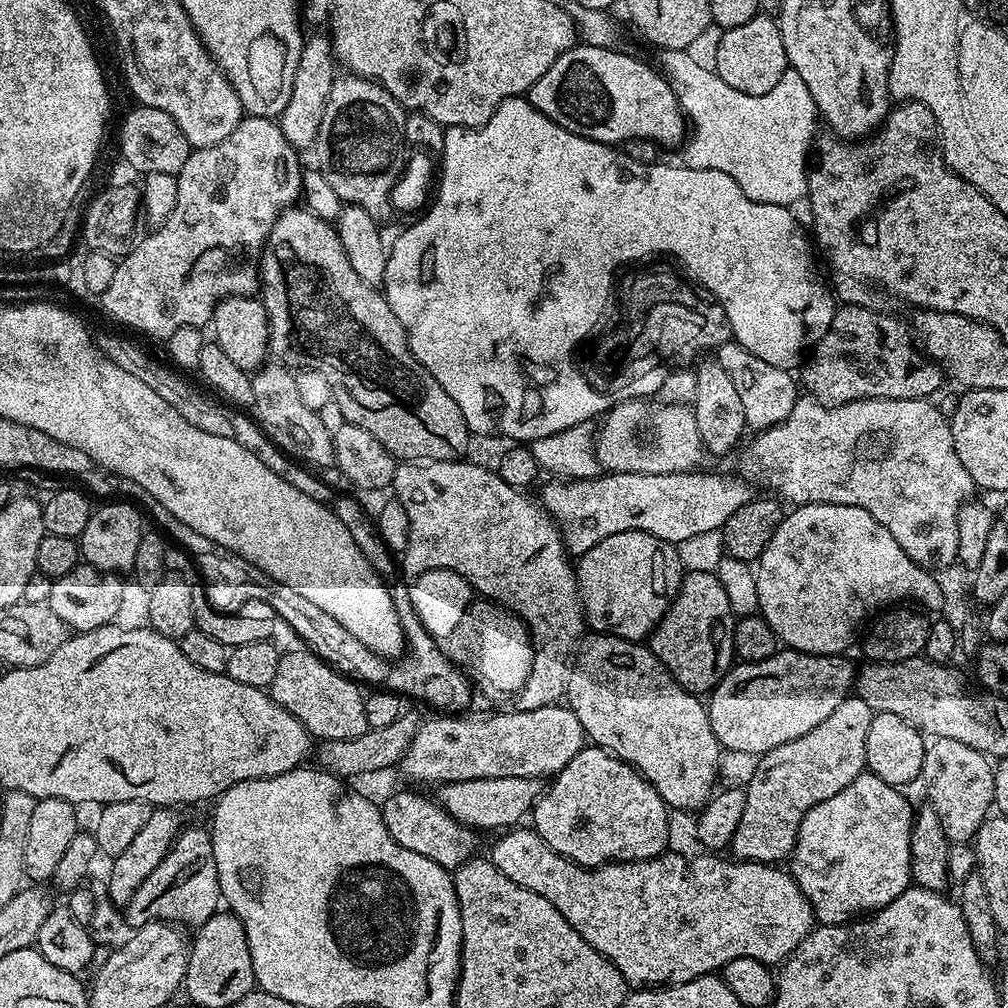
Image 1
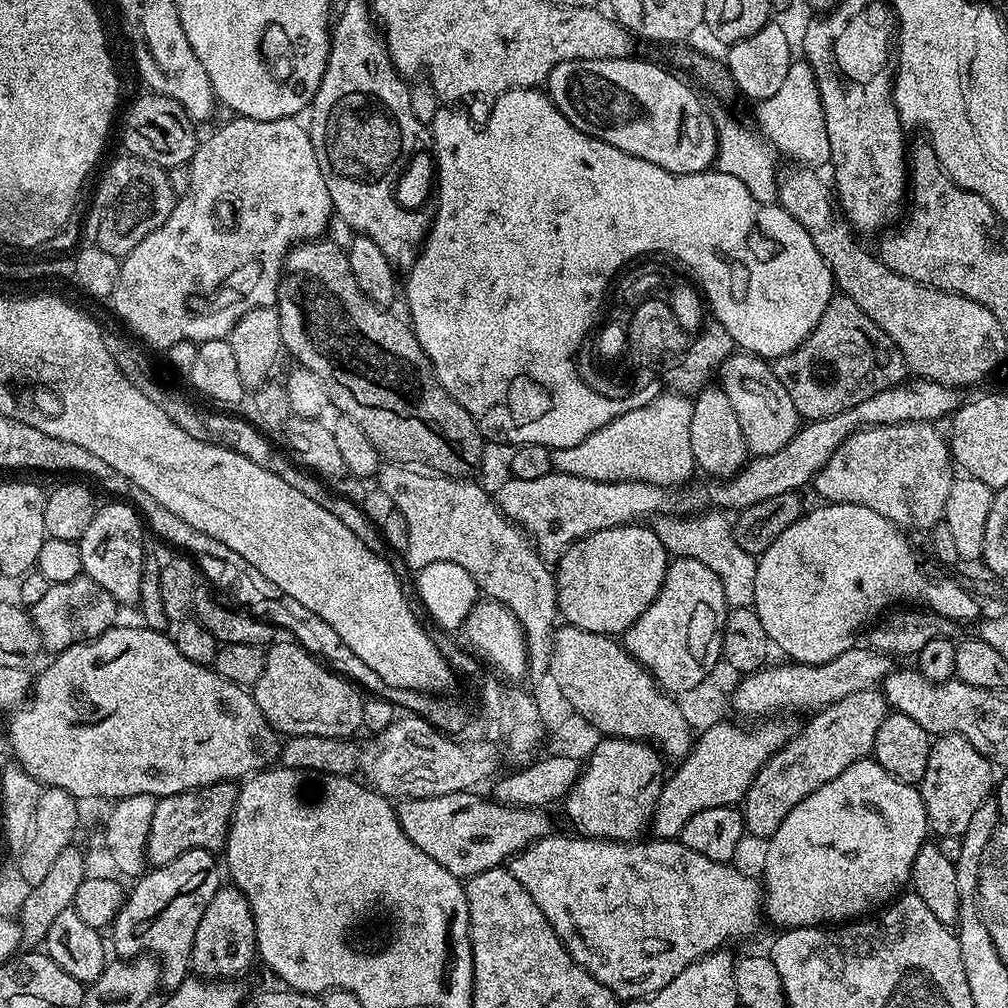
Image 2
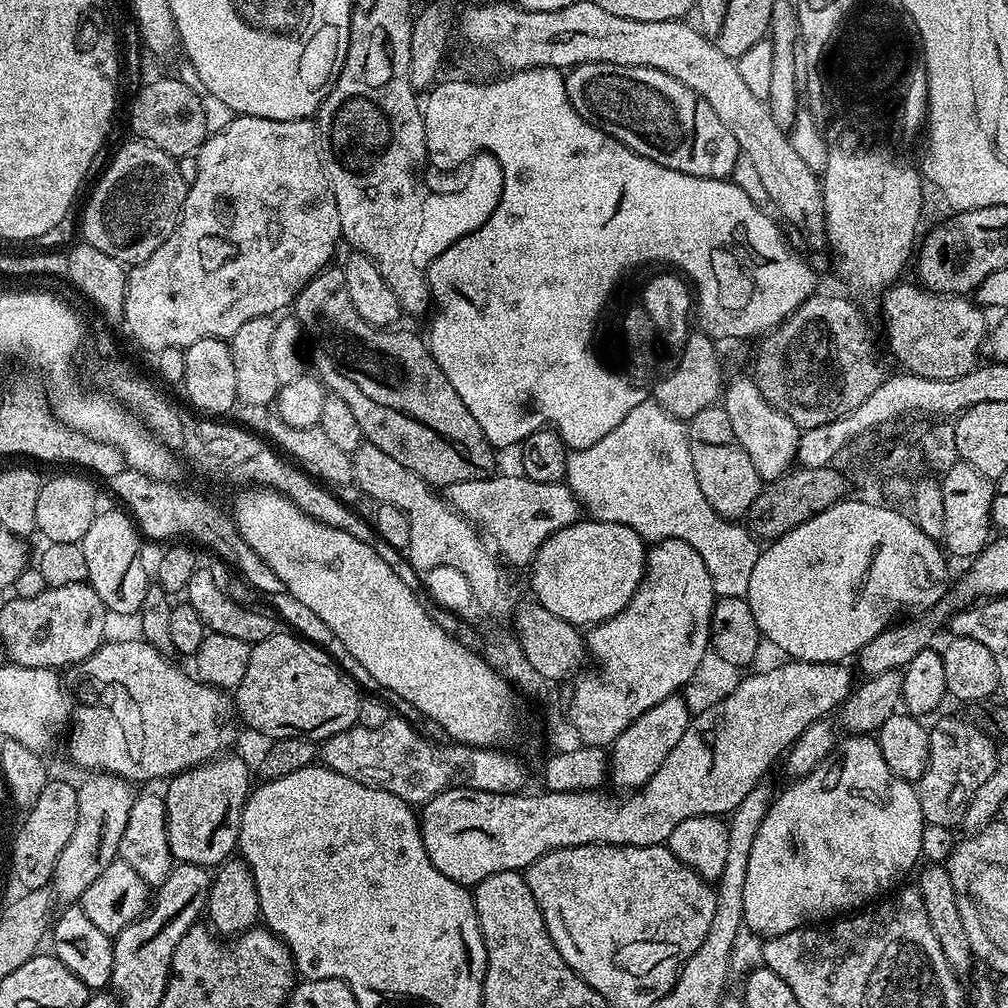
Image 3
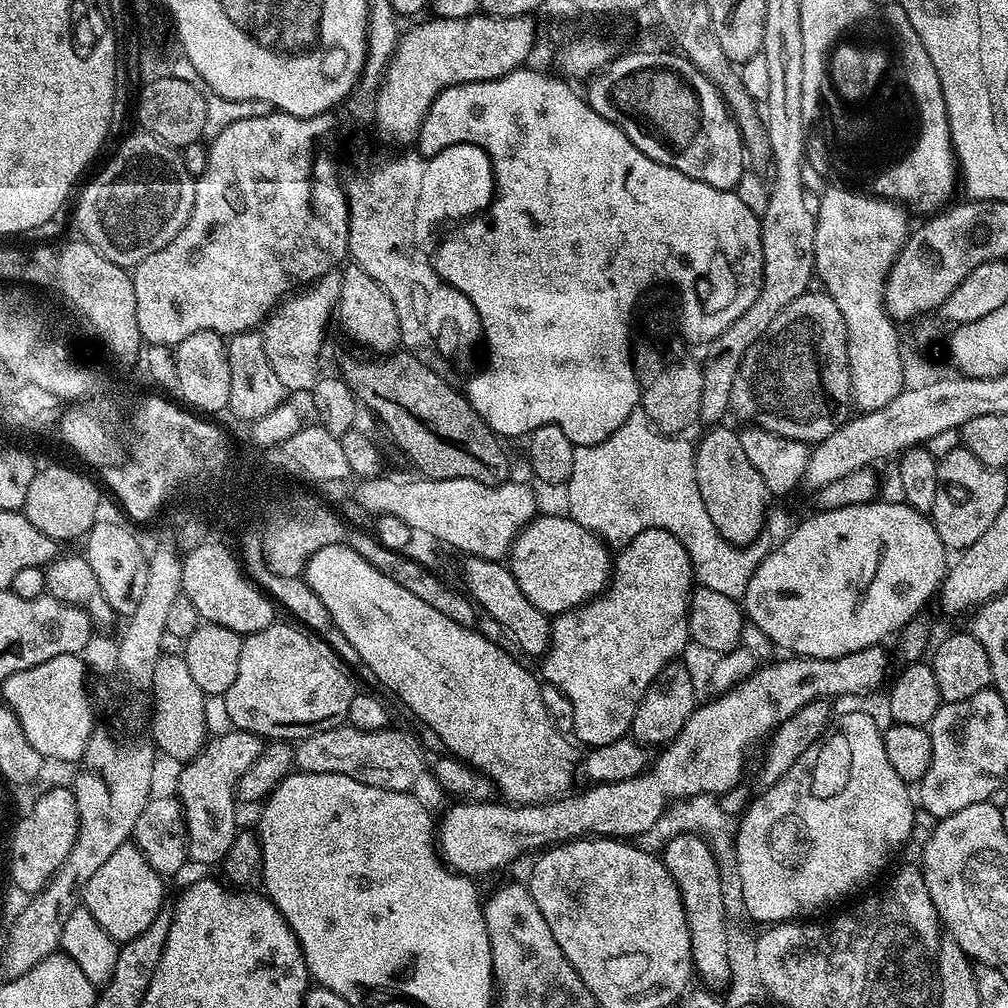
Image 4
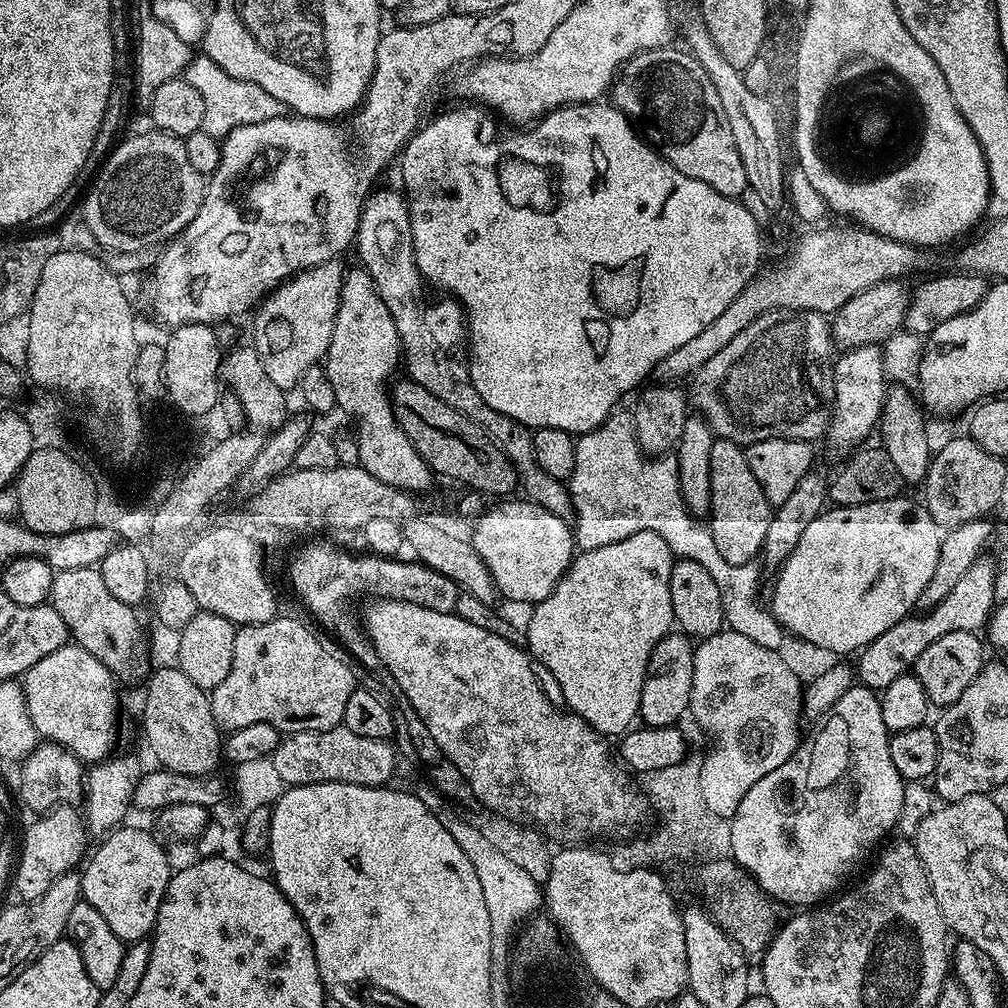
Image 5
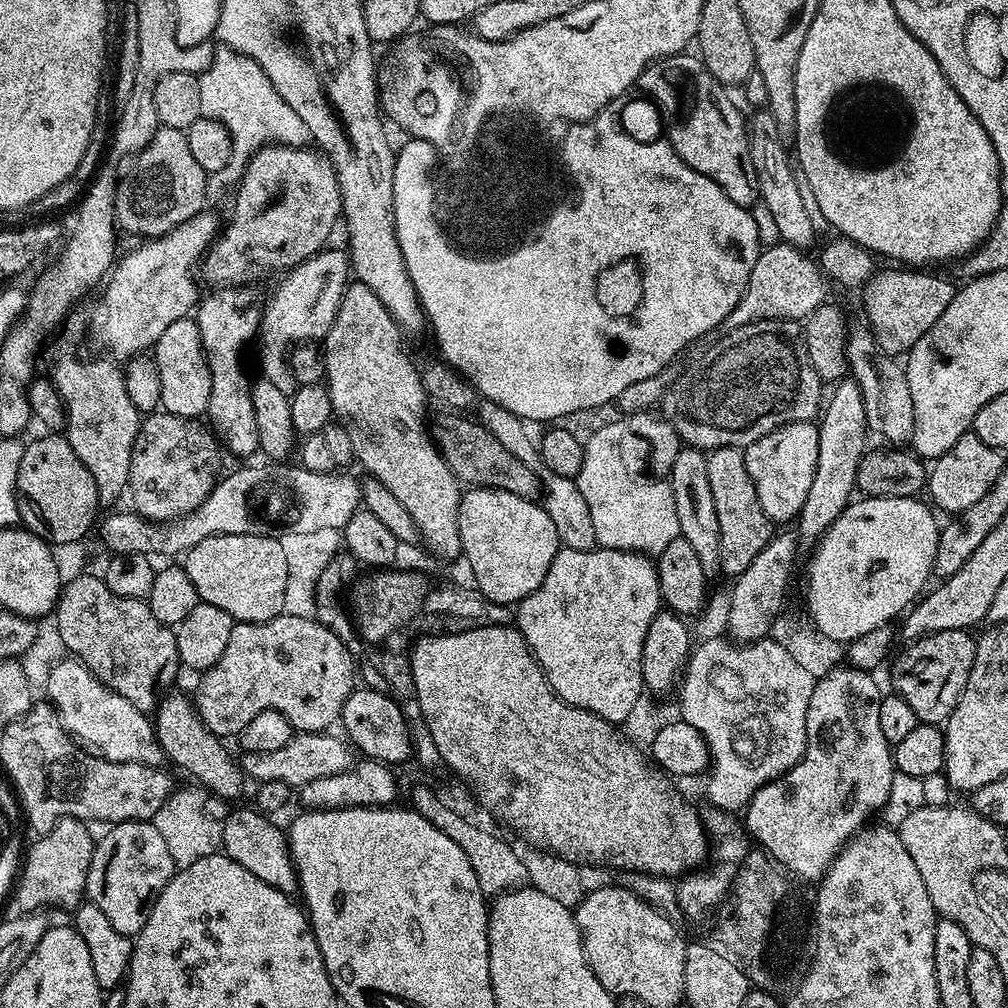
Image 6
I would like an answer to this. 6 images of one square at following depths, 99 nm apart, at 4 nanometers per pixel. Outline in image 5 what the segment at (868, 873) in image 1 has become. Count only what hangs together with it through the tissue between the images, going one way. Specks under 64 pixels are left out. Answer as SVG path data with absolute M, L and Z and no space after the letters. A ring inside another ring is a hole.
M853 686L846 690L813 728L808 761L787 760L778 770L770 770L768 779L754 782L730 821L731 859L756 880L765 895L784 906L816 906L831 897L856 864L871 857L889 839L888 831L895 829L898 814L902 814L906 781L890 762L890 733L882 722L880 697L873 689Z

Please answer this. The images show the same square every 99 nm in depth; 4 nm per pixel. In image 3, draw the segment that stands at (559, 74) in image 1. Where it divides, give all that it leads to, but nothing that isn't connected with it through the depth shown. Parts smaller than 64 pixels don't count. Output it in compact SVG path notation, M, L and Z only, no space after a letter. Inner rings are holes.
M578 64L565 75L566 94L583 120L601 128L607 136L622 142L630 150L682 174L690 174L707 180L723 180L731 177L734 166L742 159L742 153L734 134L722 126L718 114L710 110L706 102L694 90L690 90L678 78L662 74L662 70L638 66L614 66L613 64Z

